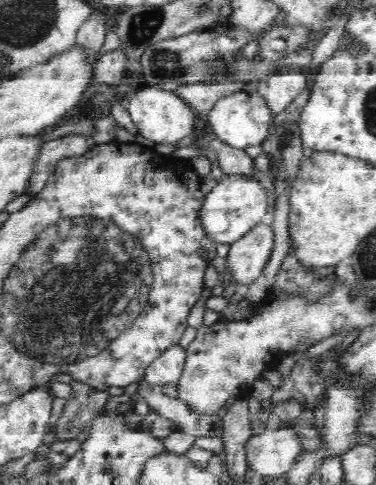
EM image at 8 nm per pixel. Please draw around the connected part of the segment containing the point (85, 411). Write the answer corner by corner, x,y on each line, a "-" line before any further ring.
74,379
70,386
72,395
66,399
63,413
56,423
55,440
76,438
86,430
91,419
100,415
111,396
109,389
99,391
82,380

